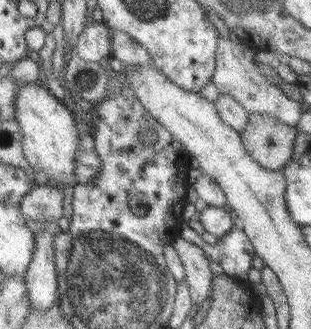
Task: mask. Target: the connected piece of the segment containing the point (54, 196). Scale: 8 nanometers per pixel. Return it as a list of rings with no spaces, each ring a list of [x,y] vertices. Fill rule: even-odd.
[[[52,183],[36,185],[20,203],[20,207],[26,217],[34,221],[60,219],[60,217],[64,217],[62,187]]]

